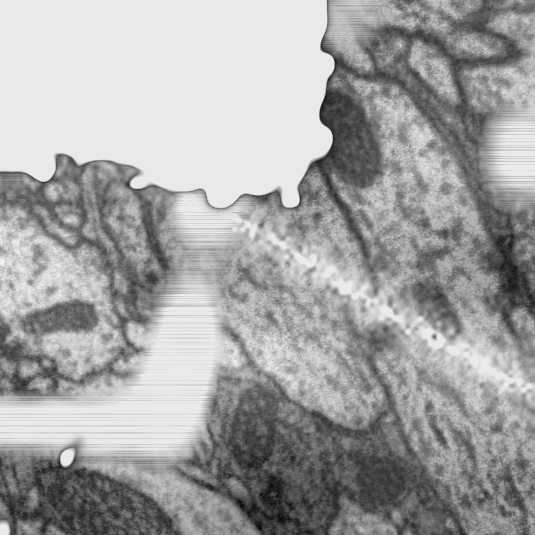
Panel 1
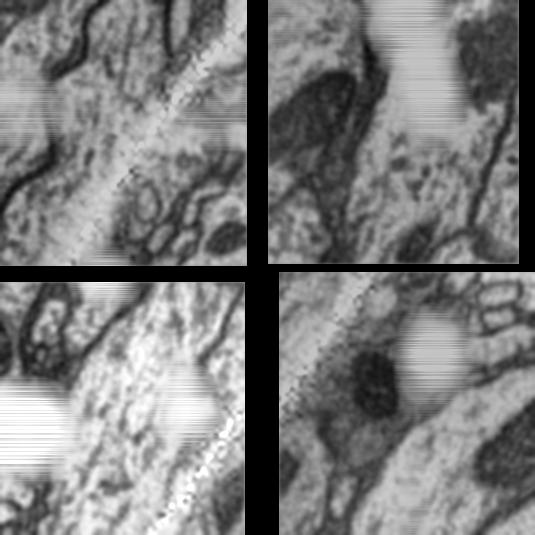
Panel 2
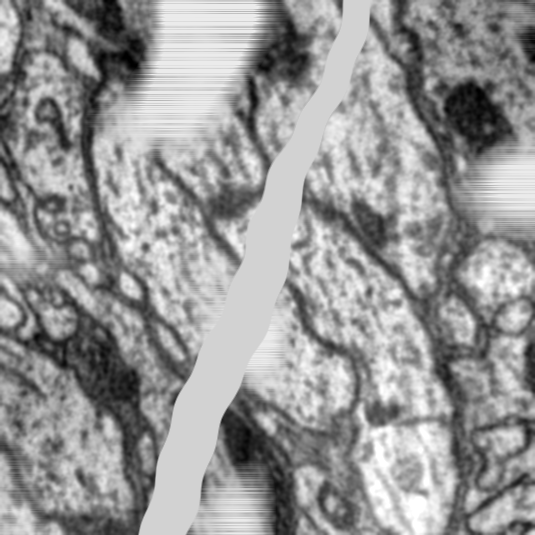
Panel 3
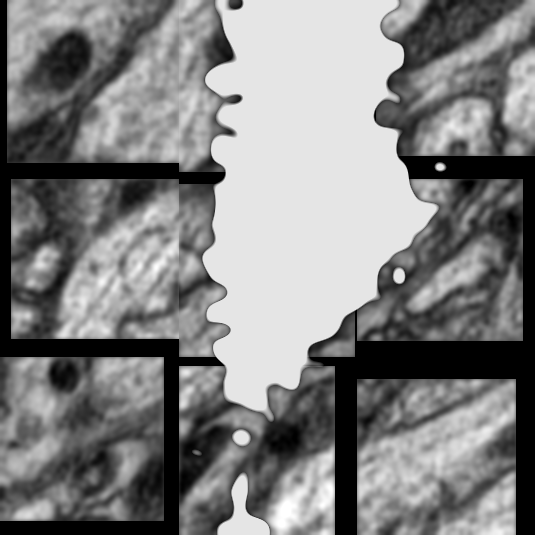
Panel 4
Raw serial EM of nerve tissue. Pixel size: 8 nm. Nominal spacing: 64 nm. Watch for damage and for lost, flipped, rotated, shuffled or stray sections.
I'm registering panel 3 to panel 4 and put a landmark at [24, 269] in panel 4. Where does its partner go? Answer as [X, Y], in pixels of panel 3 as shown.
[466, 324]

